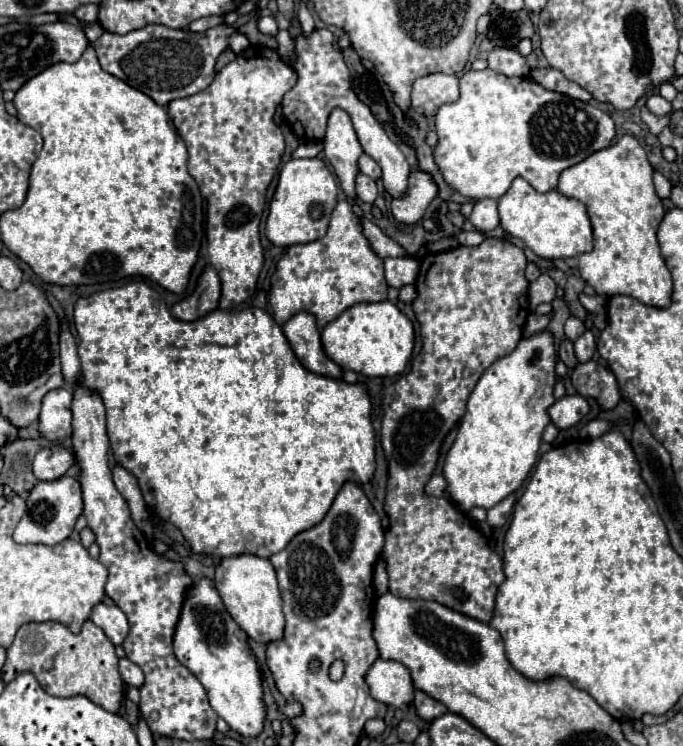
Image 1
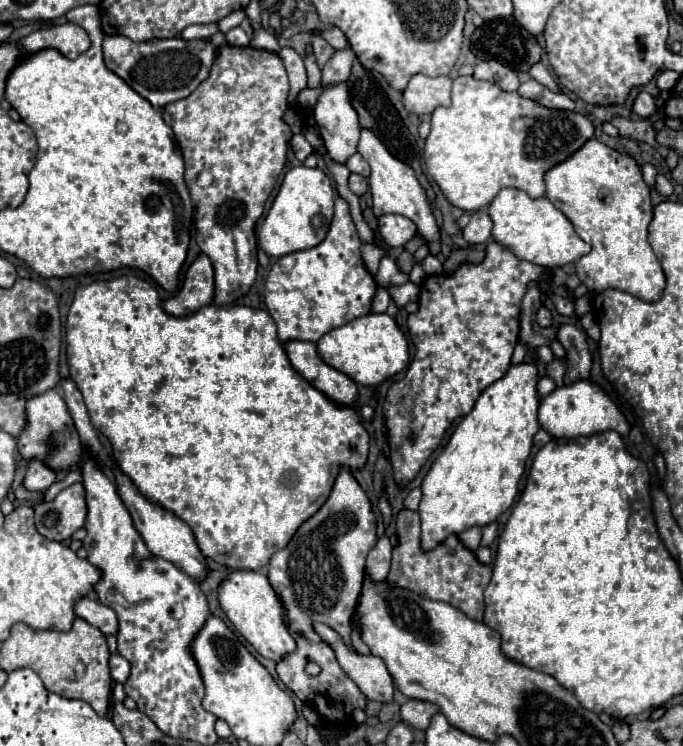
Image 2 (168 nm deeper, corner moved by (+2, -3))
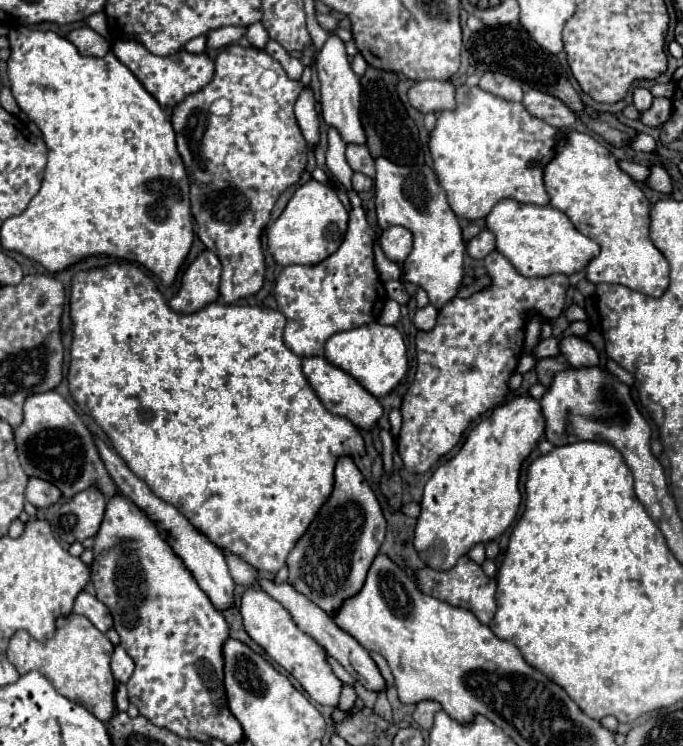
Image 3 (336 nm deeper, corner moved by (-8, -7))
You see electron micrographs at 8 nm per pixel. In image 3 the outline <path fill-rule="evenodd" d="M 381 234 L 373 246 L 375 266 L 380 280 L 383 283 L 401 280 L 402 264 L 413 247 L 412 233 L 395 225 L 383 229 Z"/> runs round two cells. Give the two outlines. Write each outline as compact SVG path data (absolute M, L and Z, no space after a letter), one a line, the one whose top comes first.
M395 225L383 229L381 234L377 238L379 248L382 249L384 255L390 261L394 261L397 265L402 266L413 247L412 233L406 228Z
M377 240L373 246L373 252L375 266L380 275L380 280L383 283L392 280L401 280L402 266L397 265L394 261L390 261L390 259L384 255L382 249L379 248L379 242Z

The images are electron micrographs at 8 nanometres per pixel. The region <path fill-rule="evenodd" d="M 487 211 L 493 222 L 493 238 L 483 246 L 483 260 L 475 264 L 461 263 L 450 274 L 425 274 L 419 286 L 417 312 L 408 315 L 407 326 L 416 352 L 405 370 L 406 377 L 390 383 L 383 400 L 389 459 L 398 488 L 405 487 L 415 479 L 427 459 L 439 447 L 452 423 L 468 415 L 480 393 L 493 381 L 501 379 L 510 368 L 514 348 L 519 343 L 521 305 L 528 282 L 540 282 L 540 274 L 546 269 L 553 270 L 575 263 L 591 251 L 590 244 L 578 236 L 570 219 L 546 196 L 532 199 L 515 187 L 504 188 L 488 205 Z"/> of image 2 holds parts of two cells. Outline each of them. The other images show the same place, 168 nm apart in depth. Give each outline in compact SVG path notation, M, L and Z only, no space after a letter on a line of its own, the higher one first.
M515 187L504 188L488 205L487 211L493 222L492 239L500 245L508 246L523 261L553 270L575 263L591 251L590 244L578 236L570 219L546 196L532 199L526 192Z
M494 239L489 240L482 251L485 256L480 263L461 263L450 274L425 274L419 286L417 312L408 315L407 326L416 352L405 370L406 377L390 383L383 400L383 423L388 431L389 459L398 488L405 487L415 479L427 459L439 447L452 423L468 415L480 393L506 374L514 348L519 343L521 305L528 282L540 282L540 274L546 270L523 261L508 246L500 245Z

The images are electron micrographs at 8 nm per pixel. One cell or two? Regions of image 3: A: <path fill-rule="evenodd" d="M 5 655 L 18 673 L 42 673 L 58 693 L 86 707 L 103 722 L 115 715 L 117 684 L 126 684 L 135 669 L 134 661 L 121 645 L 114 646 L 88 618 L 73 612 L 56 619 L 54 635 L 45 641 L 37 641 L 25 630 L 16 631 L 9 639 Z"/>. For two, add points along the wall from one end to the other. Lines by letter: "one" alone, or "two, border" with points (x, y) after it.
A: two, border (114, 646), (110, 656), (110, 670), (117, 683)

